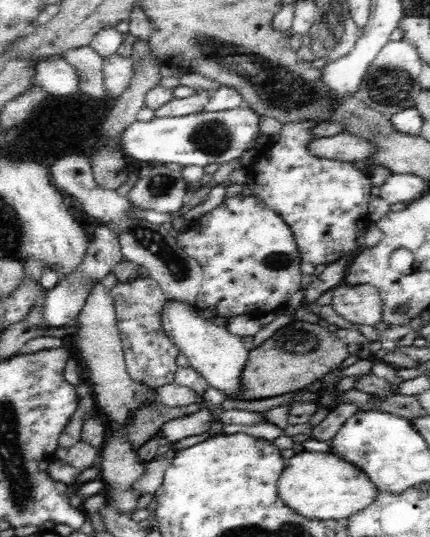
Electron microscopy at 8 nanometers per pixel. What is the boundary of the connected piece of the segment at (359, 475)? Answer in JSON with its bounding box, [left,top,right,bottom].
[275,451,375,520]

